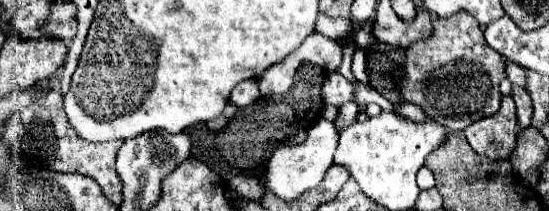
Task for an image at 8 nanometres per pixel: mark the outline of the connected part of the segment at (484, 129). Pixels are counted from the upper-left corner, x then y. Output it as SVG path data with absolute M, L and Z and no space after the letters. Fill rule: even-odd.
M501 97L501 109L495 115L467 127L465 137L477 155L485 155L487 159L495 161L507 161L515 149L519 131L513 97Z

